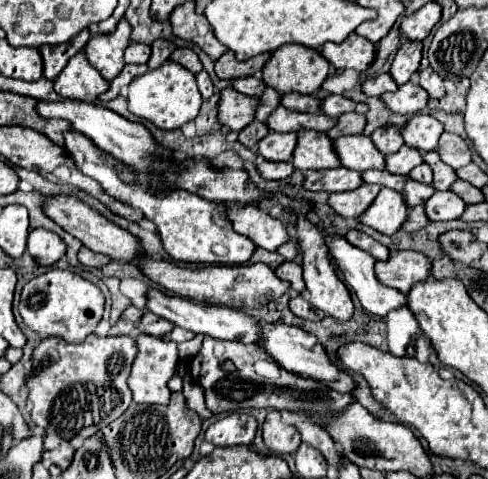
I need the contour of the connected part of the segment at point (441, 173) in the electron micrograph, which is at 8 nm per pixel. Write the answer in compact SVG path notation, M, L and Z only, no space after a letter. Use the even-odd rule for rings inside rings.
M435 151L423 153L423 161L433 169L433 187L435 189L447 189L457 179L455 171L449 169L449 165L445 165Z

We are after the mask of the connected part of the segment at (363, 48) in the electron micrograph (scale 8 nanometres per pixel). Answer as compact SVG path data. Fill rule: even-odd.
M351 33L343 43L325 43L321 55L335 69L365 71L375 59L375 45L369 39Z

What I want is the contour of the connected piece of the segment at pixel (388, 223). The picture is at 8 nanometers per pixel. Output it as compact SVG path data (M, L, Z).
M381 189L375 201L369 205L365 213L361 213L359 221L383 235L393 235L399 231L407 217L409 207L403 201L403 195L393 189Z

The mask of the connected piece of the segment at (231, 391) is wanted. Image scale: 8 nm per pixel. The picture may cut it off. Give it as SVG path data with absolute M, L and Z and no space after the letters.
M213 337L203 339L201 351L191 359L191 375L197 383L205 389L207 407L213 413L225 411L239 411L239 409L253 409L253 407L273 407L273 409L311 409L317 413L337 413L345 409L353 399L351 395L337 393L327 389L323 383L297 377L279 367L277 379L265 379L255 373L257 359L271 359L263 347L257 345L241 345L237 341L219 341Z

